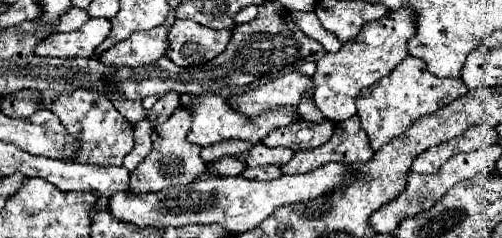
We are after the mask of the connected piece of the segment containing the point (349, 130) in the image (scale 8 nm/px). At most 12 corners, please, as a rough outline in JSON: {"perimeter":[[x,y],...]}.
{"perimeter":[[353,116],[327,144],[295,152],[281,170],[303,174],[329,162],[367,162],[375,152]]}

